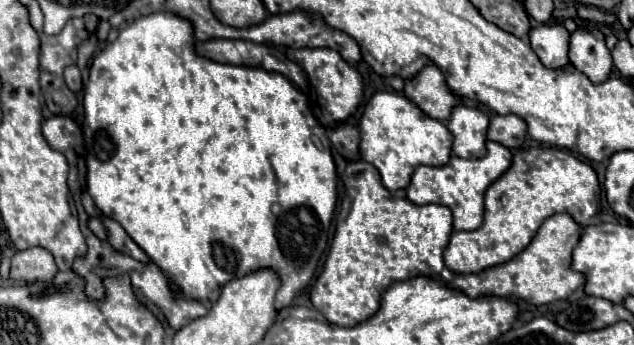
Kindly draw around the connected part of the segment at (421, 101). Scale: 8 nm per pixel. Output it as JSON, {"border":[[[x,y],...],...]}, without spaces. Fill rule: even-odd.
{"border":[[[425,66],[413,78],[405,82],[405,96],[413,100],[425,114],[437,120],[447,120],[453,108],[459,104],[459,96],[453,94],[445,82],[445,76],[435,66]]]}

